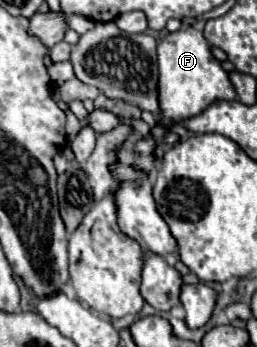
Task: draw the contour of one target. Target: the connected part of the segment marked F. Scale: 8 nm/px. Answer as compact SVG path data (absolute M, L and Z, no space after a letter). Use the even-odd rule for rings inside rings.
M189 27L185 31L169 33L157 45L157 55L159 55L161 113L167 121L179 123L181 119L187 119L187 117L201 113L213 101L237 97L235 87L233 87L227 71L221 67L221 61L217 61L213 57L211 45L205 39L203 31Z

